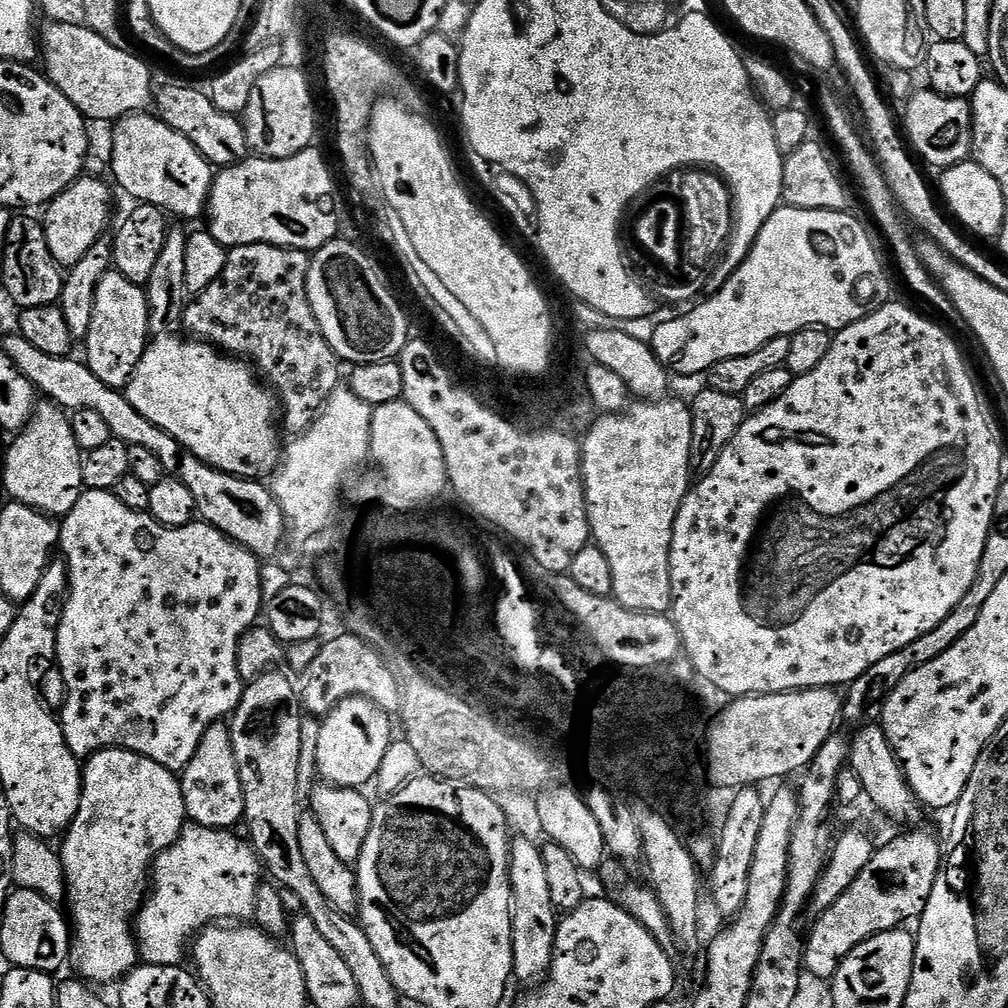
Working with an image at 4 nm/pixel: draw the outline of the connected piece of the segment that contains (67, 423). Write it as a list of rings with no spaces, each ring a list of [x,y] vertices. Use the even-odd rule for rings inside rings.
[[[37,403],[27,424],[4,456],[4,488],[17,504],[25,504],[46,516],[63,518],[85,492],[84,457],[69,413],[58,404]]]

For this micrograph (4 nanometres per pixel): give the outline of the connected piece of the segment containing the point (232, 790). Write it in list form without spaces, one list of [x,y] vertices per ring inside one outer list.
[[[227,723],[210,726],[210,730],[202,734],[202,742],[198,742],[198,750],[194,750],[194,758],[190,758],[190,762],[184,767],[179,782],[184,811],[191,823],[207,828],[232,830],[237,827],[236,823],[244,820],[242,778],[234,756],[232,730]]]

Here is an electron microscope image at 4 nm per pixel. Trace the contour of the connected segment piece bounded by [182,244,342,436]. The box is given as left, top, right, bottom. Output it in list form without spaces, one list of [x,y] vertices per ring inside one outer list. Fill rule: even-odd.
[[[247,244],[233,248],[228,253],[222,274],[218,274],[218,278],[187,305],[182,321],[183,329],[185,327],[184,330],[195,339],[211,342],[225,353],[239,354],[254,362],[261,377],[280,393],[282,424],[292,436],[304,434],[330,394],[334,394],[334,390],[342,384],[342,361],[330,342],[324,340],[322,326],[318,326],[318,318],[314,318],[314,310],[310,306],[309,263],[309,253],[297,248],[283,248],[273,244]]]

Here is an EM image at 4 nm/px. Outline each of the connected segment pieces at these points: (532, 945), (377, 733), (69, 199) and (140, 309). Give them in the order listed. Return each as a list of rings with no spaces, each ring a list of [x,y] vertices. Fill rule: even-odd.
[[[517,835],[510,854],[512,883],[512,971],[524,986],[536,986],[548,977],[556,941],[558,913],[550,902],[550,881],[546,879],[546,862],[541,845]]]
[[[364,696],[346,698],[337,704],[321,723],[317,752],[319,779],[338,788],[360,790],[365,787],[363,784],[371,785],[394,739],[392,719],[389,713]]]
[[[85,174],[43,209],[46,246],[50,246],[50,254],[61,269],[67,270],[82,262],[82,258],[86,258],[88,251],[105,235],[108,219],[111,221],[114,216],[114,195],[108,189],[106,180]]]
[[[110,270],[98,284],[94,304],[94,322],[90,330],[86,347],[86,363],[90,371],[106,386],[117,390],[127,389],[129,380],[136,373],[138,362],[144,356],[144,349],[150,343],[149,305],[147,291],[141,285],[130,282],[122,273]]]

